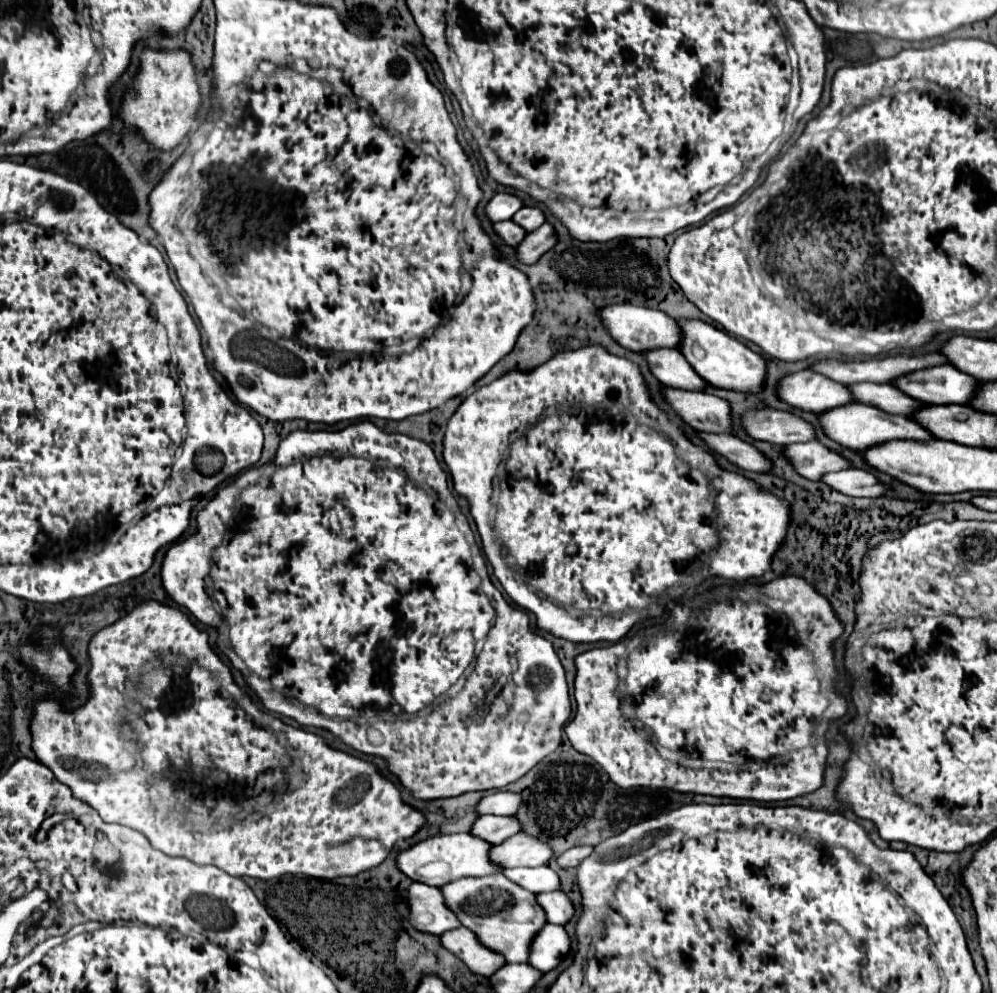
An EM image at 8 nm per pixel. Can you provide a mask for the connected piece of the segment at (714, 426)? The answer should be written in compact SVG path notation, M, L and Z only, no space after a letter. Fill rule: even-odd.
M665 387L665 399L669 405L697 431L705 433L731 433L731 405L729 401L703 393Z

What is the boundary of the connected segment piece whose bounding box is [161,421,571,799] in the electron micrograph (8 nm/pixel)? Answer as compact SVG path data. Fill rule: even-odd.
M361 421L361 423L355 423L355 425L349 425L349 427L345 427L345 429L341 429L341 431L305 431L305 430L297 430L297 431L294 431L294 432L292 432L292 433L290 433L290 434L289 434L289 435L288 435L288 436L287 436L287 437L285 437L285 441L283 441L283 443L281 443L281 445L279 445L279 451L277 451L277 455L275 455L275 459L271 459L271 461L269 461L269 463L267 463L267 465L263 465L263 467L253 467L253 469L248 469L248 470L246 470L246 471L245 471L245 473L243 473L243 475L239 475L239 477L237 477L237 479L235 479L235 481L232 481L232 482L231 482L231 483L229 483L229 484L227 484L227 486L224 486L224 487L222 487L222 488L220 488L220 489L219 489L219 490L221 490L221 491L219 491L219 497L215 497L215 499L213 499L213 500L211 500L211 501L210 501L210 502L209 502L209 503L208 503L208 504L207 504L207 509L203 509L203 511L201 511L201 513L199 513L199 515L197 515L197 523L199 523L199 531L197 531L197 533L195 533L195 535L193 535L193 537L187 537L187 539L183 539L183 541L179 541L179 543L175 543L175 545L173 545L173 547L171 547L171 549L169 549L169 551L167 551L167 555L165 555L165 561L163 561L163 569L161 569L161 577L163 577L163 587L165 587L165 591L167 591L167 593L169 593L169 595L171 595L171 597L173 597L173 601L177 601L177 603L179 603L179 605L183 605L183 607L187 607L187 609L189 609L189 611L191 611L191 613L193 613L193 615L195 615L195 617L197 617L197 619L199 619L199 621L203 621L203 623L207 623L207 625L213 625L213 627L217 627L217 629L219 629L219 643L223 643L223 635L225 635L225 633L227 633L227 627L225 627L225 621L227 621L227 625L229 625L229 639L231 639L231 645L233 645L233 649L235 649L235 651L237 651L237 653L239 653L239 655L241 655L241 657L243 657L243 661L245 661L245 663L247 663L247 667L249 667L249 669L248 669L248 668L247 668L247 667L244 667L244 662L242 662L242 660L241 660L241 658L240 658L240 657L239 657L239 656L238 656L238 655L237 655L237 654L236 654L236 653L235 653L235 652L234 652L234 651L233 651L233 649L232 649L232 648L231 648L231 647L228 647L228 649L225 649L225 647L223 647L223 651L225 651L225 655L226 655L226 657L228 657L228 659L229 659L229 661L230 661L230 663L231 663L231 666L232 666L232 667L234 667L234 668L235 668L235 667L236 667L236 669L237 669L237 670L239 670L239 671L240 671L240 672L241 672L241 673L242 673L242 674L243 674L243 675L245 675L245 679L247 679L247 681L249 681L249 685L251 685L251 687L253 687L253 691L255 691L255 693L257 693L257 695L259 695L259 697L261 697L261 699L263 699L263 705L265 705L265 707L267 707L267 709L269 709L269 711L275 711L275 713L283 713L283 715L287 715L287 717L293 717L293 719L295 719L295 721L297 721L297 723L315 723L315 725L307 725L307 727L319 727L319 729L327 729L327 731L331 731L331 733L335 733L335 735L337 735L337 737L341 737L341 739L343 739L343 741L345 741L345 743L349 743L349 745L351 745L351 747L353 747L353 749L357 749L357 751L361 751L361 753L369 753L369 755L381 755L381 757L385 757L385 759L387 759L387 761L389 761L389 769L391 769L391 771L393 771L393 773L395 773L395 775L397 775L397 777L399 777L399 779L401 779L401 783L403 783L403 787L407 787L407 789L411 789L411 791L413 791L413 793L415 793L415 795L419 795L419 797L421 797L421 799L441 799L441 797L455 797L455 795L461 795L461 793L467 793L467 791L485 791L485 790L492 790L492 789L498 789L498 790L499 790L499 789L501 789L501 788L503 788L503 787L505 787L505 785L509 785L509 783L513 783L513 781L517 781L517 779L519 779L519 777L523 777L523 775L525 775L525 773L527 773L527 771L531 771L531 769L533 769L533 767L535 767L535 765L537 765L537 763L539 763L539 761L541 761L541 759L545 759L545 757L547 757L547 755L549 755L549 753L553 753L553 751L555 751L555 749L557 749L557 747L559 747L559 745L561 745L561 731L563 731L563 727L565 727L565 723L567 723L567 719L569 719L569 715L571 715L571 701L569 701L569 693L567 693L567 683L565 683L565 673L563 673L563 667L561 667L561 661L559 661L559 657L557 657L557 653L555 653L555 651L553 651L553 645L551 645L551 643L549 643L549 641L547 641L547 639L543 639L543 637L539 637L539 635L535 635L535 633L533 633L533 631L531 631L531 627L529 627L529 615L527 615L527 613L525 613L525 611L519 611L519 609L513 609L513 607L511 607L511 605L509 605L509 603L507 603L507 601L505 601L505 599L503 599L503 597L501 597L501 593L499 593L499 591L497 591L497 589L495 589L495 587L493 587L493 583L492 583L492 582L491 582L491 581L489 581L489 577L487 577L487 571L485 571L485 561L483 561L483 559L481 559L481 557L477 557L477 561L475 561L475 566L473 566L473 560L474 560L474 559L476 559L476 555L479 555L479 554L481 554L481 555L482 555L482 556L483 556L483 553L482 553L482 552L481 552L481 548L480 548L480 546L479 546L479 547L478 547L478 545L477 545L477 542L476 542L476 539L475 539L475 536L474 536L474 533L472 533L472 530L471 530L471 527L470 527L470 525L469 525L469 523L468 523L468 520L467 520L467 519L465 519L465 515L463 515L463 513L461 513L461 511L459 511L459 505L457 505L457 501L455 501L455 497L453 497L453 495L451 495L451 491L449 491L449 489L447 489L447 475L445 475L445 471L443 471L443 469L441 469L441 465L439 465L439 461L437 461L437 459L435 459L435 453L433 453L433 449L431 449L431 447L429 447L429 445L427 445L427 443L423 443L423 441L419 441L419 439L413 439L413 437L407 437L407 435L401 435L401 433L383 433L383 431L381 431L381 429L379 429L379 427L375 427L375 425L373 425L373 423L371 423L371 421ZM207 577L209 577L209 579L213 579L213 583L215 583L215 589L217 589L217 591L215 591L215 601L217 601L217 603L219 603L219 607L221 607L221 615L223 615L223 617L221 617L221 615L219 615L219 613L217 613L217 611L215 611L215 607L213 607L213 601L211 601L211 599L207 599L207 597L209 597L209 595L207 595L207 587L205 587L205 579L207 579ZM479 640L483 640L483 642L484 642L484 644L485 644L485 645L483 645L483 651L481 651L481 653L479 653L479 656L477 656L477 657L475 657L475 658L474 658L474 657L473 657L473 647L475 647L475 643L476 643L476 642L477 642L477 641L479 641ZM469 663L471 663L471 664L472 664L472 663L473 663L473 667L474 667L474 668L475 668L475 669L473 669L473 671L487 671L487 681L489 681L489 683L501 683L501 681L503 681L503 687L481 687L481 683L465 683L465 687L463 687L463 689L461 689L461 691L459 691L459 693L457 693L457 695L453 695L453 697L449 697L449 698L446 698L446 699L442 699L442 698L441 698L441 696L443 696L443 695L444 695L444 694L446 694L446 693L447 693L447 689L449 689L449 687L451 687L451 685L453 685L453 683L455 683L455 681L457 681L457 679L459 679L459 677L461 677L461 673L463 673L463 671L465 671L465 669L467 669L467 665L469 665ZM271 683L273 683L273 687L277 687L277 689L279 689L279 691L283 691L283 687L285 687L285 691L287 691L287 693L291 693L291 697L295 697L295 699L301 699L301 701L303 701L303 703L305 703L305 705L309 705L309 707L313 707L313 709L319 709L319 711L321 711L321 713L325 713L325 715L329 715L329 717L341 717L341 719L325 719L325 715L317 715L317 711L305 711L305 706L304 706L304 705L302 705L302 704L301 704L301 703L299 703L299 702L298 702L298 701L297 701L297 700L295 700L295 699L293 699L293 698L288 698L288 697L286 697L286 696L285 696L285 695L282 695L282 694L279 694L279 693L277 693L277 691L273 691L273 687L272 687L272 686L271 686ZM487 689L499 689L499 693L497 693L497 697L495 697L495 699L493 699L493 703L491 703L491 705L489 705L489 709L487 709L487 711L485 711L485 713L481 713L481 707L479 707L479 703L481 703L481 701L483 701L483 695L485 695L485 693L487 693ZM431 703L434 703L434 707L433 707L433 710L432 710L432 711L430 711L430 712L427 712L427 713L426 713L426 714L420 714L420 713L421 713L421 712L420 712L420 711L422 711L422 710L424 710L424 709L425 709L425 708L426 708L426 707L427 707L427 706L428 706L428 705L429 705L429 704L431 704ZM371 727L373 727L373 729L377 729L377 731L379 731L379 733L381 733L381 737L383 737L383 741L381 741L381 745L373 745L373 743L371 743L371 741L369 741L369 737L367 737L367 731L369 731L369 729L371 729Z

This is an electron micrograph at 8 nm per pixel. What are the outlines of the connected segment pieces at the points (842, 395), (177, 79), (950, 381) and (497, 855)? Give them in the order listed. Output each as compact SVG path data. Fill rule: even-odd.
M811 369L783 377L777 385L777 393L785 403L813 413L825 413L853 403L853 393L847 385Z
M179 48L145 51L135 89L127 93L123 101L121 119L125 125L137 127L145 135L145 141L149 141L153 147L167 151L173 149L189 133L193 121L199 118L201 105L202 98L195 85L193 64L188 52Z
M943 365L899 377L893 381L893 385L897 385L909 397L925 401L929 405L945 405L945 403L969 405L971 395L977 393L977 387L981 383L953 365ZM937 399L963 399L963 401L937 401Z
M517 833L491 849L491 859L501 867L539 867L553 857L553 851L533 839L533 835Z

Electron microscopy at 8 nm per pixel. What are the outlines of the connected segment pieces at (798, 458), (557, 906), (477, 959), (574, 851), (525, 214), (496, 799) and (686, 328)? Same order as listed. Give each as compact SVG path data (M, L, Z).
M807 441L807 443L795 443L785 449L785 455L791 459L793 467L799 475L807 479L821 479L821 475L851 469L853 463L839 455L837 451L825 447L819 441Z
M563 891L541 893L541 895L537 895L537 901L545 909L549 923L565 925L575 915L575 905L569 899L569 895L563 893Z
M457 927L443 933L441 943L445 949L461 957L477 975L491 977L493 971L499 971L503 965L507 965L503 955L497 955L497 951L489 951L489 947L481 947L477 935L473 935L473 931L467 931L467 927Z
M571 847L563 855L559 855L557 861L561 867L577 867L591 853L593 853L593 847Z
M523 207L513 215L513 221L525 227L525 231L535 231L545 223L545 213L539 207Z
M495 791L487 795L479 805L477 811L479 815L493 813L493 815L513 815L521 807L521 793L511 793L511 791Z
M679 321L685 339L681 343L681 353L685 355L685 359L691 363L691 367L711 385L721 387L721 389L731 389L731 391L739 391L739 393L747 393L747 395L759 395L763 391L765 379L767 379L767 363L765 359L751 351L747 345L743 345L741 341L733 339L731 335L715 329L709 323L703 321Z

